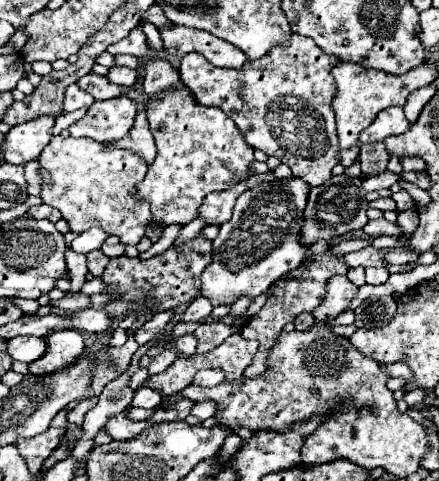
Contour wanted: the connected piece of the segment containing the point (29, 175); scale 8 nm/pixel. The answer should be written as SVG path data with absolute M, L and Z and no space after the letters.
M28 162L26 166L26 182L28 182L28 194L30 196L40 196L40 176L38 176L38 170L40 166L34 162Z

